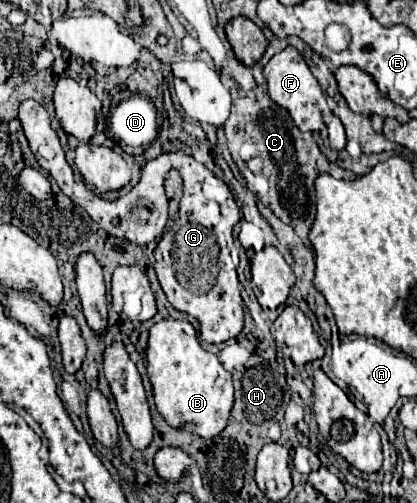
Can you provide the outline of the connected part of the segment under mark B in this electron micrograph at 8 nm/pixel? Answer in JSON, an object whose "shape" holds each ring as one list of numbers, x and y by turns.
{"shape":[[163,319,151,327,149,345,147,345,147,373,153,387,153,399,155,399,157,411,163,415,163,419,171,427,183,427,203,439,211,439,225,429,231,407,233,407,233,377,229,371,223,369,215,353,205,351,199,345,197,331,187,319,183,321]]}

